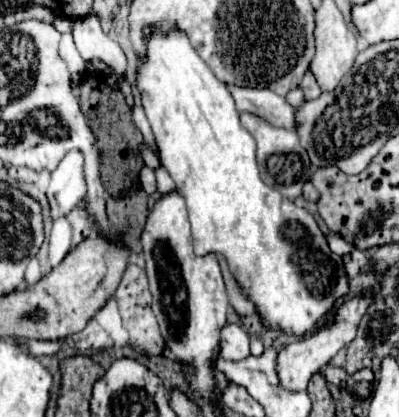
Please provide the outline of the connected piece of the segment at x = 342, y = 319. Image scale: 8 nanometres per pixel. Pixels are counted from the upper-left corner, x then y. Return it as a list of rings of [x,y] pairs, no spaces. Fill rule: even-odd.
[[[370,291],[368,295],[362,295],[362,297],[356,297],[352,301],[346,301],[340,309],[338,309],[338,315],[334,319],[332,325],[320,329],[318,333],[314,335],[306,335],[290,345],[286,345],[278,357],[276,357],[276,373],[278,373],[278,379],[280,379],[280,385],[286,389],[286,391],[306,391],[306,385],[310,381],[310,377],[314,373],[318,373],[342,347],[346,347],[354,337],[356,337],[356,327],[360,323],[360,319],[364,317],[364,311],[374,303],[374,293]]]

